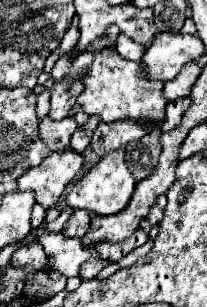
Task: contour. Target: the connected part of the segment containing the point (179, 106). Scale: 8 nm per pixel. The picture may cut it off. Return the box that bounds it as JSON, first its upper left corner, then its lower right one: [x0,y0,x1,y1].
[160,98,190,132]

